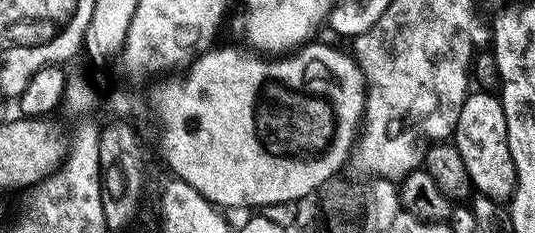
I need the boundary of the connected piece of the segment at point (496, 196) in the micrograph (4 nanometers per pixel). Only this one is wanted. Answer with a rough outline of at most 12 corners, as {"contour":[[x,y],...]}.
{"contour":[[471,93],[452,145],[474,190],[499,204],[518,186],[495,95]]}

